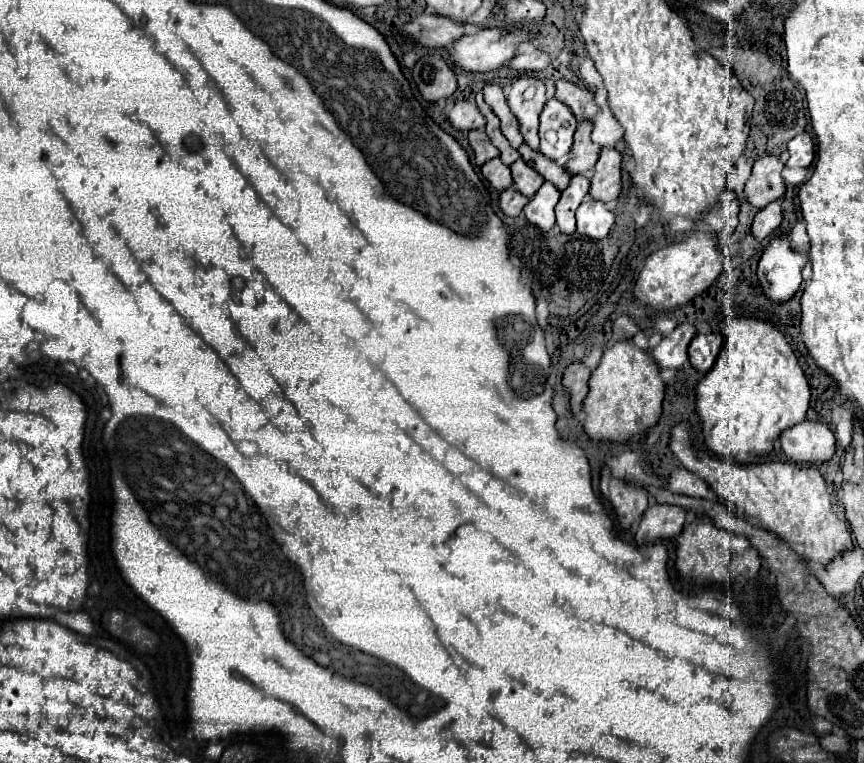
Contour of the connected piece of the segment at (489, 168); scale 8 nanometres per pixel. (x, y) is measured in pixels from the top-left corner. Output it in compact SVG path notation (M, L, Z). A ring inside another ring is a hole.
M497 157L487 161L483 167L481 167L481 175L483 179L495 189L495 191L505 191L511 187L513 179L511 179L511 171L507 165L503 165Z

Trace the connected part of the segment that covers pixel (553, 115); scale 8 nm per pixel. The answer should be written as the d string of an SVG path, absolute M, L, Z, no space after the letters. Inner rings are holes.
M557 99L547 101L541 111L539 153L543 153L551 161L557 161L563 155L567 155L573 143L575 127L577 127L577 121L571 109L567 109L567 105L563 105Z

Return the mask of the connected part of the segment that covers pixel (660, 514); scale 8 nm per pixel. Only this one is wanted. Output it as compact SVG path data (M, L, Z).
M651 505L643 521L639 523L639 529L635 533L637 545L651 545L657 541L669 541L681 533L681 527L685 523L685 509L673 507L673 505Z

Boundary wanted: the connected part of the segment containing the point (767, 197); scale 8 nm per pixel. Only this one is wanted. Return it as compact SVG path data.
M767 155L755 161L751 177L745 183L745 195L751 205L763 209L771 201L785 195L781 169L783 169L783 163L779 161L779 157Z

